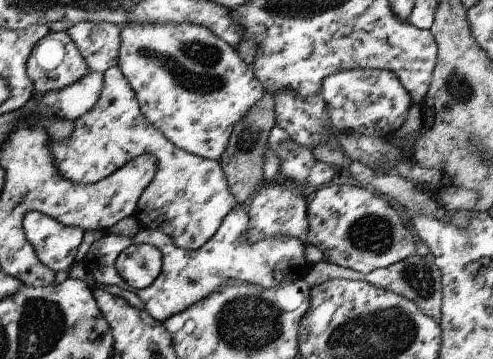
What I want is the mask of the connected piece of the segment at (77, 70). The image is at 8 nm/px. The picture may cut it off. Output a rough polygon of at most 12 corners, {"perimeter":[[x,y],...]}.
{"perimeter":[[49,31],[26,60],[42,93],[66,87],[89,70],[69,35]]}

